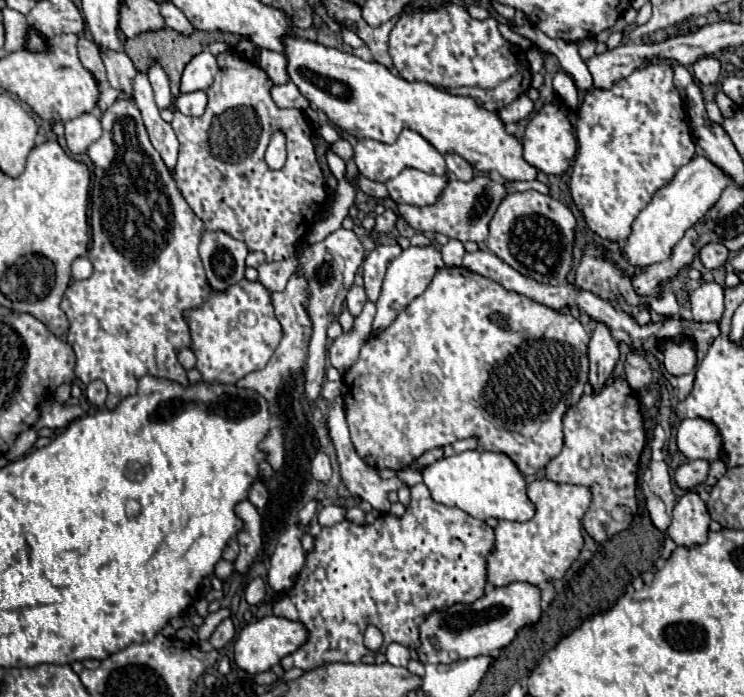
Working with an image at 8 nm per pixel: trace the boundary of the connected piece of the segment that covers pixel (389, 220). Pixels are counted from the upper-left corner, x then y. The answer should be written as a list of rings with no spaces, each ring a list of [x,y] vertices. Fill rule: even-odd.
[[[386,210],[382,216],[376,216],[376,230],[378,232],[390,232],[396,226],[396,212],[394,210]]]

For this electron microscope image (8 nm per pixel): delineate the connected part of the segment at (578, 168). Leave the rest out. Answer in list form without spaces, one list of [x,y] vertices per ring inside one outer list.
[[[662,60],[634,70],[630,76],[614,82],[612,88],[592,88],[582,100],[574,130],[578,152],[570,176],[572,200],[592,232],[612,242],[626,242],[636,214],[648,204],[654,192],[668,184],[676,170],[694,156],[688,116],[680,94],[674,90],[672,66]]]

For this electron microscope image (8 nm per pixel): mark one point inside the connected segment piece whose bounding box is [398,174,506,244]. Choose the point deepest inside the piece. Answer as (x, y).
(463, 210)

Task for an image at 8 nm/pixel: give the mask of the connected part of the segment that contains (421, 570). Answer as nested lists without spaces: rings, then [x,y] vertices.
[[[416,484],[410,492],[412,500],[402,518],[386,514],[366,526],[342,520],[330,528],[322,528],[322,532],[314,538],[314,550],[306,552],[306,564],[300,570],[294,588],[279,597],[273,606],[274,615],[300,622],[308,630],[308,640],[294,654],[282,658],[280,664],[284,670],[308,670],[316,668],[316,664],[324,664],[324,660],[360,662],[364,654],[370,654],[370,650],[362,644],[364,630],[370,624],[380,628],[384,634],[380,652],[386,652],[390,642],[416,648],[418,626],[428,612],[448,608],[448,604],[456,602],[470,604],[484,594],[484,564],[488,554],[494,550],[493,528],[460,512],[458,508],[436,504],[424,484]]]

